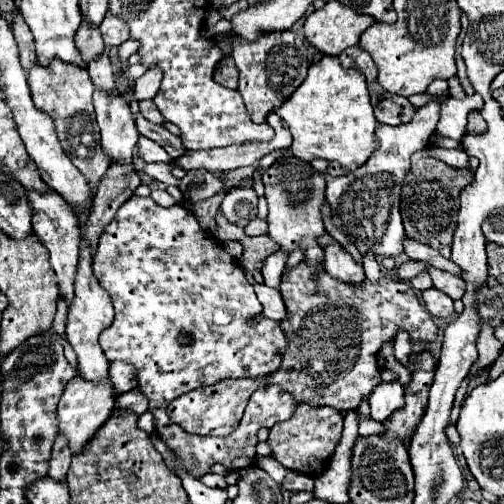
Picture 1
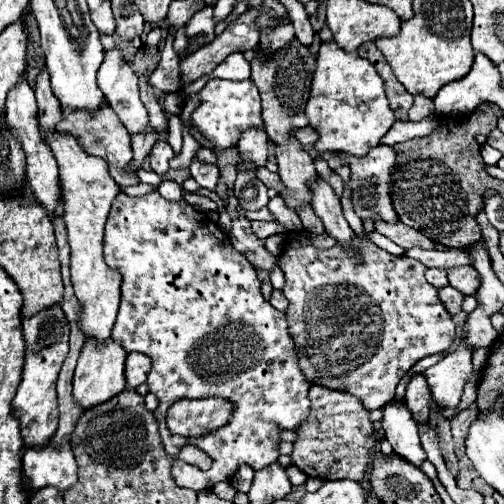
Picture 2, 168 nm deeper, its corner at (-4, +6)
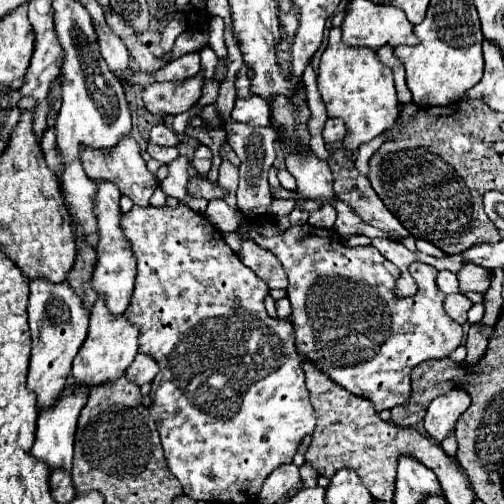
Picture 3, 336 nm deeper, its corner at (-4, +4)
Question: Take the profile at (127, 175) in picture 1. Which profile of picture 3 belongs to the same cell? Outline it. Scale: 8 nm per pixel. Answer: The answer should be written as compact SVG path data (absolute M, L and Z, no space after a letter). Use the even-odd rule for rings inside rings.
M158 124L158 126L154 126L150 130L150 140L156 142L156 144L160 144L160 146L166 146L166 142L176 142L178 144L178 134L172 132L168 126Z

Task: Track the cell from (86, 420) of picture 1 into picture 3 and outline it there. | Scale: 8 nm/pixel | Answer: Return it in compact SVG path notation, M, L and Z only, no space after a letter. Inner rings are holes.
M96 300L96 304L92 306L92 314L90 314L90 328L88 328L86 342L82 344L78 356L72 362L72 376L76 384L100 386L104 382L114 382L120 376L124 376L126 368L138 354L138 334L140 334L138 326L128 322L128 318L124 318L122 314L114 316L104 306L104 302Z

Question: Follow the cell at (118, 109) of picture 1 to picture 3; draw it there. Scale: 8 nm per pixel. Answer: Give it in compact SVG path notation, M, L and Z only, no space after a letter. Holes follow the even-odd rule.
M94 24L96 26L96 36L98 36L98 46L100 54L106 60L108 68L120 76L124 70L128 70L128 50L124 42L110 30L108 24Z

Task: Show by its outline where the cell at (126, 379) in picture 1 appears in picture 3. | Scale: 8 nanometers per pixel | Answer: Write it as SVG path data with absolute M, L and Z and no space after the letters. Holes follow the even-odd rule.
M136 354L134 362L126 370L126 378L130 382L134 382L136 386L142 386L146 382L152 382L156 374L158 374L158 364L148 354Z

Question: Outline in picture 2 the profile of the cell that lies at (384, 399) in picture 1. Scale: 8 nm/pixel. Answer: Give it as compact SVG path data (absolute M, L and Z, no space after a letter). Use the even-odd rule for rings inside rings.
M390 400L382 408L382 430L386 434L386 440L392 444L394 452L412 462L414 466L420 466L426 460L426 454L420 446L418 438L418 426L412 418L412 412L406 406L406 400Z

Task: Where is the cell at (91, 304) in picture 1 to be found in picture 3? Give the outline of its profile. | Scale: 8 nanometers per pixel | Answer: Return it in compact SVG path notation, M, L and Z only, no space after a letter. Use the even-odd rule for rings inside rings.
M98 182L98 194L96 194L96 218L98 218L98 266L94 270L92 286L100 296L106 296L106 306L112 314L124 314L124 310L132 302L132 290L134 290L134 278L136 278L136 256L132 254L132 248L128 246L128 240L124 238L122 226L120 226L120 190L116 190L110 182Z

